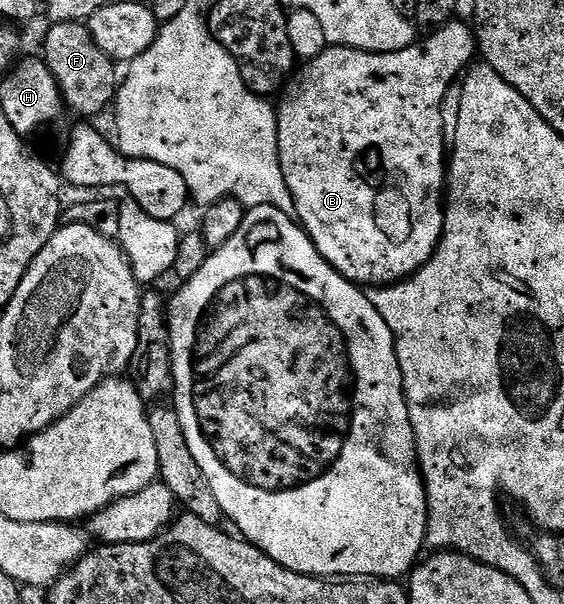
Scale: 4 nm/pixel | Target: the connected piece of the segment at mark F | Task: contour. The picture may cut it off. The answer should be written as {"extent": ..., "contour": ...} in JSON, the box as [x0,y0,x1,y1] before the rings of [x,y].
{"extent":[42,21,118,119],"contour":[[[57,21],[51,26],[52,30],[44,37],[44,52],[42,58],[53,73],[54,79],[60,88],[63,104],[81,113],[81,118],[92,119],[95,113],[100,113],[104,108],[111,106],[116,100],[118,88],[118,73],[116,77],[117,62],[111,61],[94,43],[87,24],[79,21]]]}

